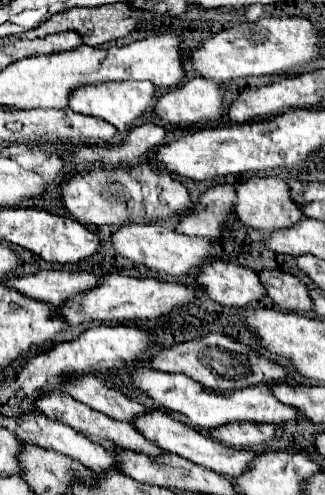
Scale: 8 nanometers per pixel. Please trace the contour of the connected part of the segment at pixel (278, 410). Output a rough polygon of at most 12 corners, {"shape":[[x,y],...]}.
{"shape":[[139,366],[133,388],[199,430],[297,418],[269,384],[211,392]]}

